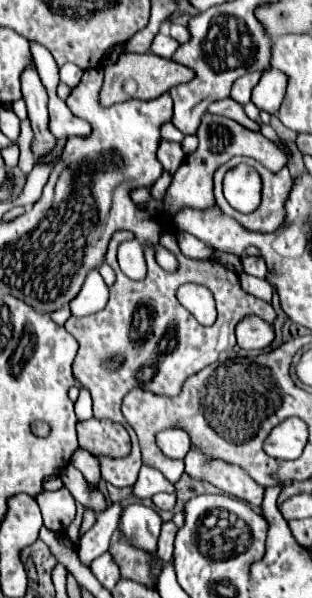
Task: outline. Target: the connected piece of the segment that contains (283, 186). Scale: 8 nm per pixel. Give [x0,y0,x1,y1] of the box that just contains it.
[213,157,292,233]

